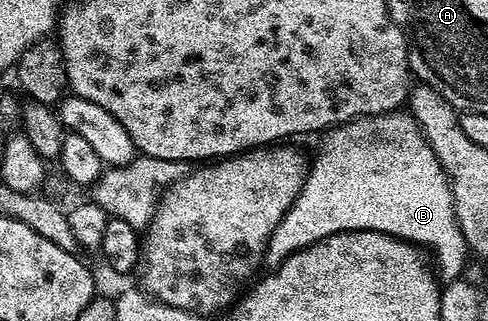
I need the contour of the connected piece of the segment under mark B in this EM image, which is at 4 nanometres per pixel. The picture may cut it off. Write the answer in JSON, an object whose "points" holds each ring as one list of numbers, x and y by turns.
{"points":[[401,110,392,111,388,115,373,115,369,119,343,123,340,127,327,130,324,138,323,151,315,163,313,160,300,197,272,233,264,256,267,264,280,264,297,251,303,251,305,247,311,247,336,233,379,231,403,239,406,243,413,243,416,247,428,249,436,264,437,274,443,280,459,278,465,272,462,270,466,267,466,259,468,260,468,248,457,221,450,182,442,171,440,161,436,161,436,153,422,136,422,130,418,128,413,115]]}

